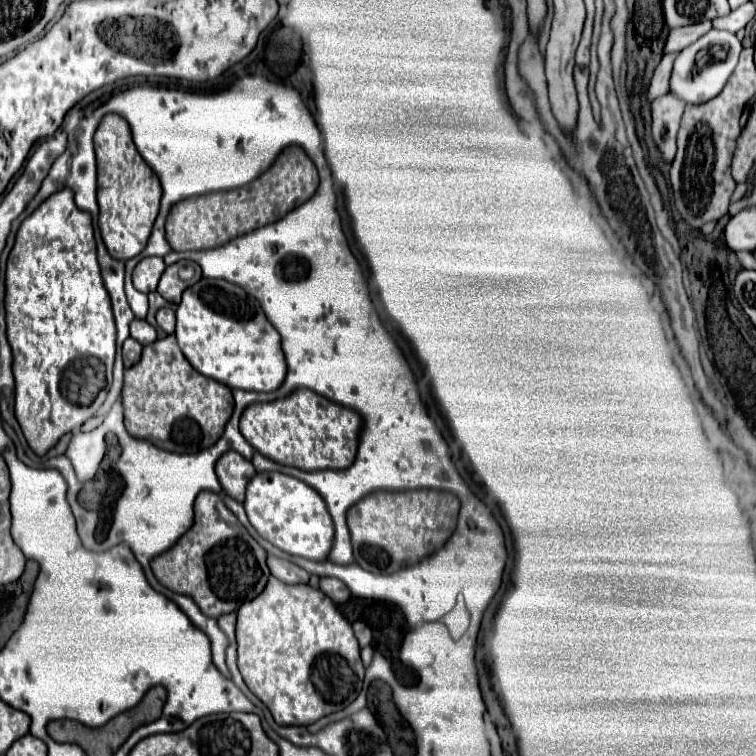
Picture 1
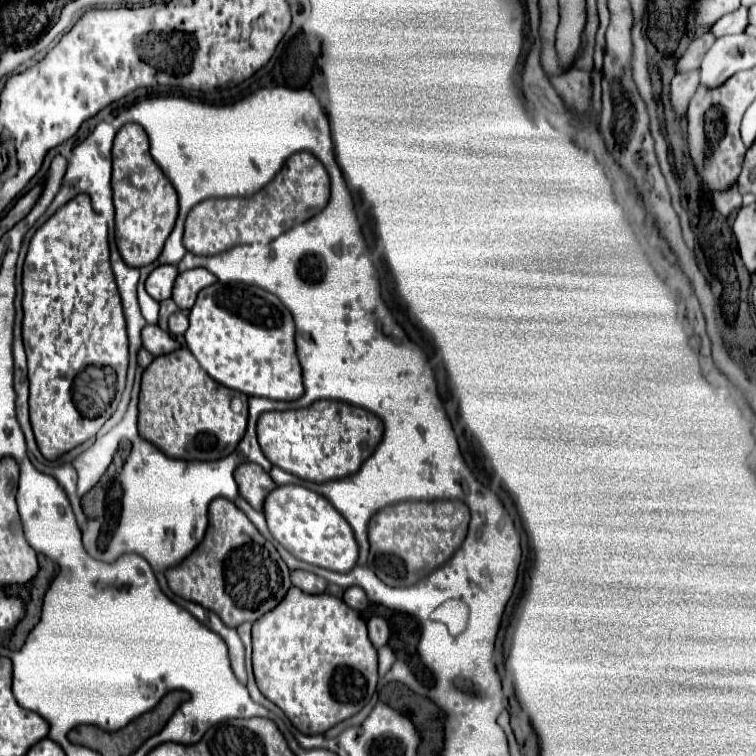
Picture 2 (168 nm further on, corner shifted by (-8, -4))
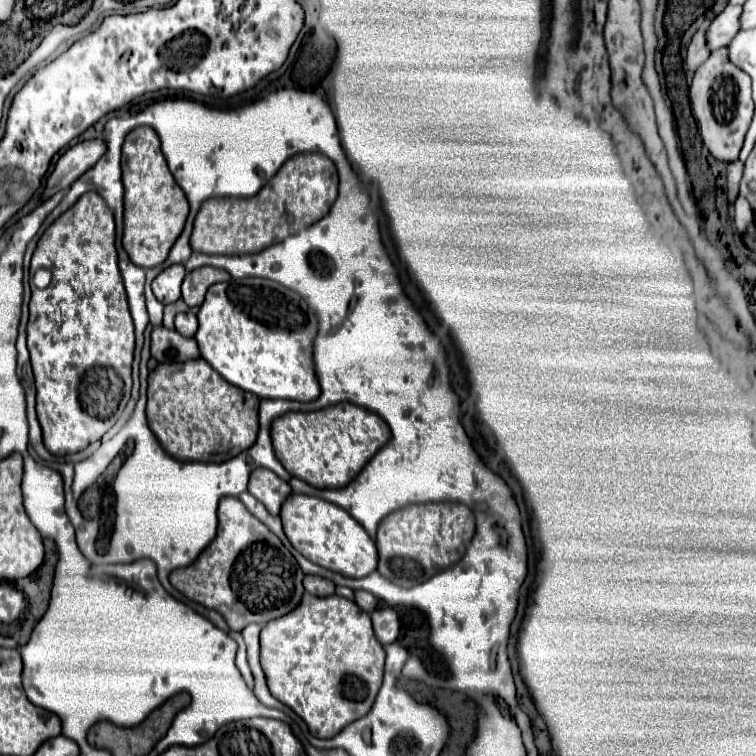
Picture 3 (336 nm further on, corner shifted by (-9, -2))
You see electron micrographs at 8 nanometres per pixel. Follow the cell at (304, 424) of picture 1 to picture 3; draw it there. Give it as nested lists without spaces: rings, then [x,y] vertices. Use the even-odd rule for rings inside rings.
[[[352,403],[330,405],[312,413],[286,413],[274,421],[272,443],[284,469],[318,489],[346,487],[364,465],[390,441],[390,427],[376,413]]]

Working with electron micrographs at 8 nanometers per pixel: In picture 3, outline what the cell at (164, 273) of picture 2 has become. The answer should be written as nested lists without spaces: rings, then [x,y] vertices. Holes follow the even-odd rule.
[[[172,265],[168,269],[164,269],[154,281],[152,281],[152,291],[156,295],[158,301],[162,301],[164,305],[174,303],[182,297],[180,293],[180,285],[184,281],[186,269],[184,265]]]

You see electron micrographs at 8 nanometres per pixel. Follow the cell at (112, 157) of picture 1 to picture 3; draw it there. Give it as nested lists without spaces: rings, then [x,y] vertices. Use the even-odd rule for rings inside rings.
[[[138,127],[126,137],[122,147],[121,168],[124,185],[122,245],[138,267],[150,269],[166,261],[172,245],[184,229],[190,205],[166,165],[166,159],[160,151],[160,139],[152,127]]]

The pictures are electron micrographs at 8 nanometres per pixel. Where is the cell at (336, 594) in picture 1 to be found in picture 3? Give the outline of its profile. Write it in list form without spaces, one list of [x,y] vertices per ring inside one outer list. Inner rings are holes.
[[[356,591],[354,601],[358,603],[358,607],[362,607],[368,613],[372,613],[376,609],[376,605],[378,605],[378,599],[372,593],[366,593],[366,591]]]

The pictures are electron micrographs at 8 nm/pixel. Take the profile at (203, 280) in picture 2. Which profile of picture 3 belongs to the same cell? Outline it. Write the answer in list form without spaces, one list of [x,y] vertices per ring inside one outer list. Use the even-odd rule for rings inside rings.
[[[216,267],[194,269],[186,275],[186,279],[182,283],[182,299],[190,307],[200,305],[204,301],[204,295],[210,285],[220,283],[220,281],[228,281],[228,279],[230,279],[230,273],[224,269],[216,269]]]

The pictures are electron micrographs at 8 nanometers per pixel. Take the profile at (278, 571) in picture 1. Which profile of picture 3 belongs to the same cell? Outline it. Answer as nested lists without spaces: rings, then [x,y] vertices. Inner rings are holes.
[[[306,575],[304,577],[304,587],[310,595],[316,595],[316,597],[328,597],[328,595],[334,595],[334,589],[336,585],[330,583],[328,579],[322,579],[322,577],[314,577],[314,575]]]

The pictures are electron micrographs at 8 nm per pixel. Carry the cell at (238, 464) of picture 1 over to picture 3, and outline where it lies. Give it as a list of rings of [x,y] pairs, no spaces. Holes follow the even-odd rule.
[[[254,469],[250,475],[248,491],[266,505],[272,515],[280,515],[282,503],[292,495],[292,487],[288,481],[280,479],[270,469]]]

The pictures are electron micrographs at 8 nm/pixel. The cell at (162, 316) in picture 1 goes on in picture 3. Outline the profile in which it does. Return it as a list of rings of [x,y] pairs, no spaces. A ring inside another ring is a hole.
[[[178,313],[176,315],[176,331],[184,337],[194,337],[198,331],[198,319],[194,313]]]

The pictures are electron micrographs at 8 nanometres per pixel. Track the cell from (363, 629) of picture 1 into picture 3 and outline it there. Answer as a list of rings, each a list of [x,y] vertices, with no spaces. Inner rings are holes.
[[[392,607],[376,609],[372,613],[372,623],[374,623],[376,637],[382,645],[396,641],[398,633],[400,633],[400,619],[398,619],[398,613]]]

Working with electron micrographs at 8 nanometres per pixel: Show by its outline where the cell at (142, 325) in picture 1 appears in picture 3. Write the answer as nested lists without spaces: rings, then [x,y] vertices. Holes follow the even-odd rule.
[[[154,327],[152,357],[156,357],[158,363],[184,363],[190,359],[200,359],[200,349],[194,337],[178,335],[176,329]]]

